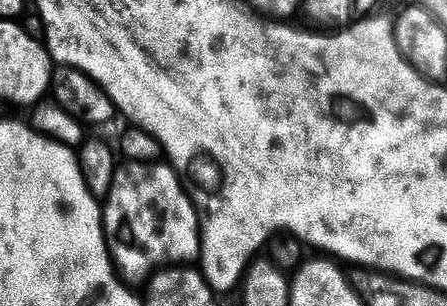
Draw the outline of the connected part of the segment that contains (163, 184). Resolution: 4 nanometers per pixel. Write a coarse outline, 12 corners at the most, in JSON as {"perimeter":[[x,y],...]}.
{"perimeter":[[169,164],[118,165],[103,206],[118,271],[202,257],[203,218]]}

